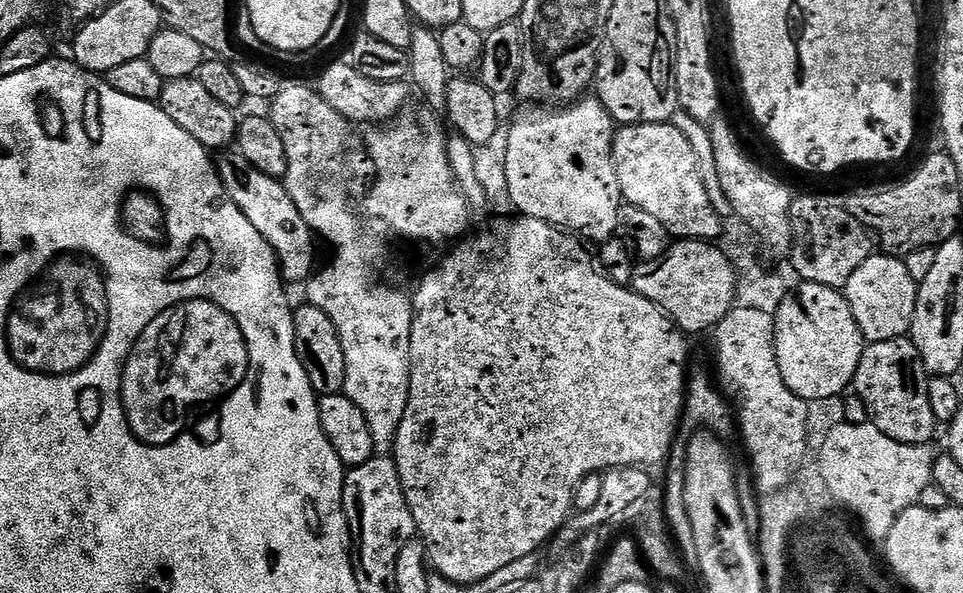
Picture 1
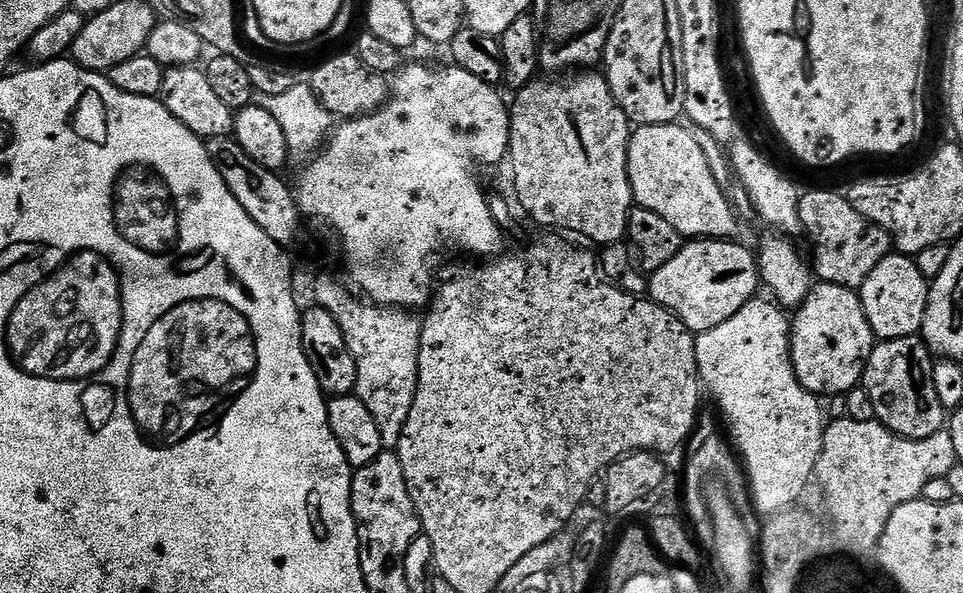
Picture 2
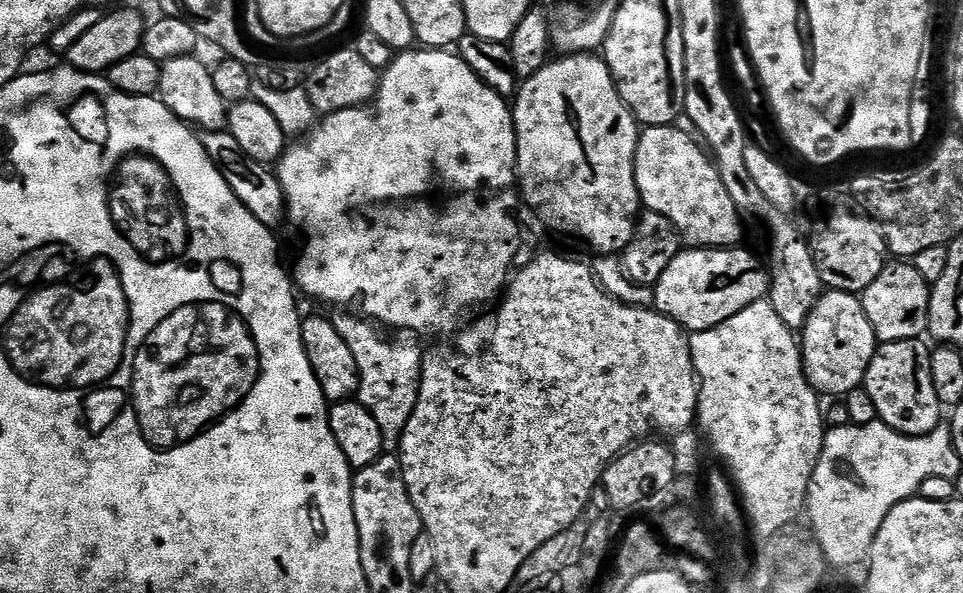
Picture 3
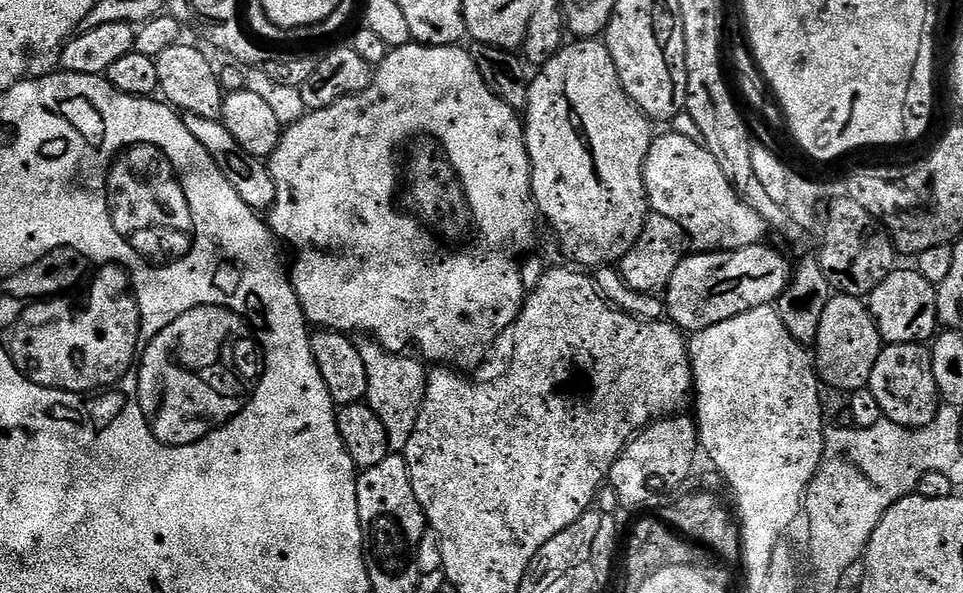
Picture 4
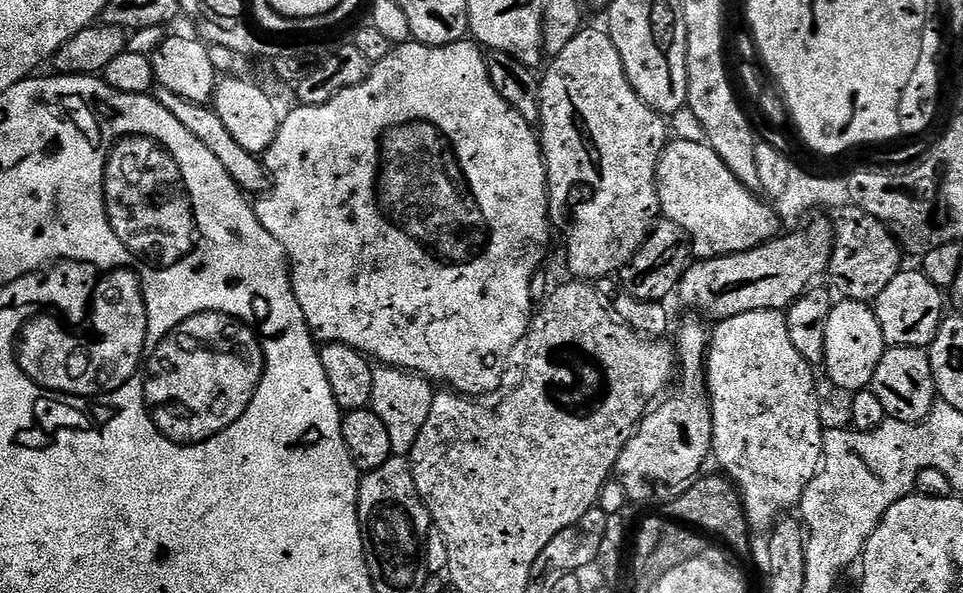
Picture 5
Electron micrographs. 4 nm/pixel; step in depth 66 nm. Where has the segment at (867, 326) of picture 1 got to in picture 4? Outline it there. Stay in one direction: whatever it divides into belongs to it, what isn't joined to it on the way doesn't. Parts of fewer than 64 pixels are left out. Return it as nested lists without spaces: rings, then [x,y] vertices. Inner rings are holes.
[[[915,270],[889,272],[888,277],[867,297],[866,307],[885,345],[928,342],[937,335],[936,285],[926,282],[926,278]]]

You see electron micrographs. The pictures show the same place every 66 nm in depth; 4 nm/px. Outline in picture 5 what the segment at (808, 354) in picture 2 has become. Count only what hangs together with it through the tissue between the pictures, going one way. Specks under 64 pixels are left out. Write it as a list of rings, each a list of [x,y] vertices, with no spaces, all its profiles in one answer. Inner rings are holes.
[[[841,299],[826,312],[826,350],[824,351],[823,371],[828,371],[832,384],[845,394],[863,392],[871,385],[874,370],[882,362],[885,350],[882,326],[878,326],[875,311],[865,301]]]

